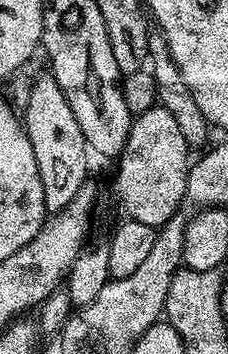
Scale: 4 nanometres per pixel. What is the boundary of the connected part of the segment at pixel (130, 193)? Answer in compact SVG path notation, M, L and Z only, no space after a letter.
M163 106L152 108L131 119L125 146L117 159L116 194L126 218L155 228L165 224L185 201L190 147L176 120Z

